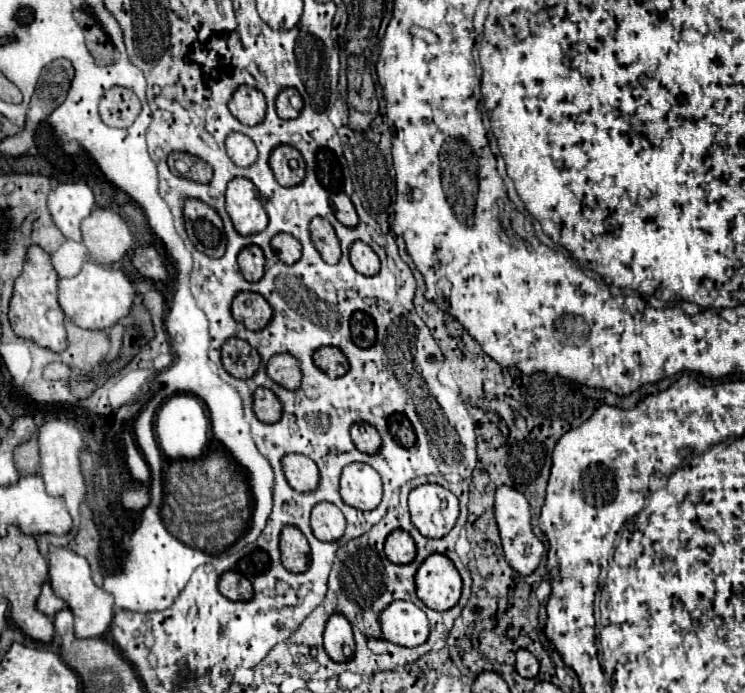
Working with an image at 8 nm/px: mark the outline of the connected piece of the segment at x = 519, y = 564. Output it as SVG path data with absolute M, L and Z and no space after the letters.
M500 486L496 490L496 500L494 500L494 516L500 528L500 536L502 536L502 546L504 546L504 554L506 554L506 562L522 576L532 574L542 558L544 552L544 544L532 534L532 526L530 526L530 504L526 500L526 496L510 486Z

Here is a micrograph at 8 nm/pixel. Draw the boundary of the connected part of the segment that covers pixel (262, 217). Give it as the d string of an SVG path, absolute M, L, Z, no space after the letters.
M234 178L226 190L226 210L234 228L242 236L252 236L268 226L268 214L260 202L258 190L246 178Z

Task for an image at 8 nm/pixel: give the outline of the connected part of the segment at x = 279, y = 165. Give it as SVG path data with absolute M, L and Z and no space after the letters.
M278 146L270 154L270 166L282 186L298 186L306 176L304 158L292 146Z

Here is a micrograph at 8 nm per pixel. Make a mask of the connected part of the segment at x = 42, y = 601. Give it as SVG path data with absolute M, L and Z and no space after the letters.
M44 584L44 586L42 586L42 594L38 596L36 606L38 606L38 610L44 612L46 616L54 618L54 616L56 616L56 614L66 606L66 604L64 604L62 598L58 598L58 596L52 592L50 584Z

